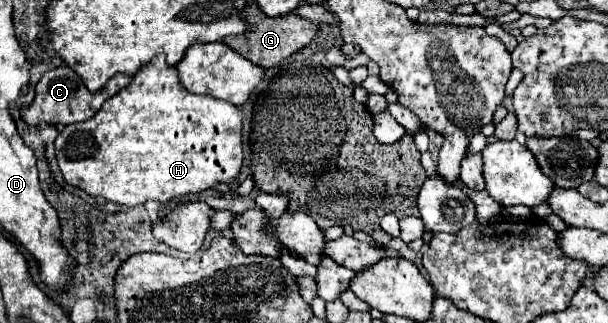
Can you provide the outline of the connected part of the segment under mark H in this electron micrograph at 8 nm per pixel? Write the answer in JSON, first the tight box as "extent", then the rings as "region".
{"extent":[55,54,243,206],"region":[[[159,54],[159,56],[153,58],[153,62],[149,62],[143,70],[139,70],[133,76],[129,86],[125,86],[113,98],[109,98],[91,120],[75,122],[75,124],[65,126],[65,130],[55,140],[55,150],[57,150],[59,168],[61,168],[63,176],[65,176],[65,180],[69,184],[73,184],[73,186],[79,186],[81,190],[85,190],[91,196],[103,196],[103,198],[107,198],[111,202],[125,204],[125,206],[139,206],[139,204],[145,204],[147,200],[155,200],[159,204],[169,204],[171,200],[181,198],[185,194],[197,194],[197,192],[215,188],[217,184],[231,184],[231,182],[237,180],[237,176],[241,172],[241,166],[243,166],[243,112],[231,102],[215,100],[211,96],[197,96],[197,94],[187,92],[179,82],[177,70],[165,62],[163,54]]]}

